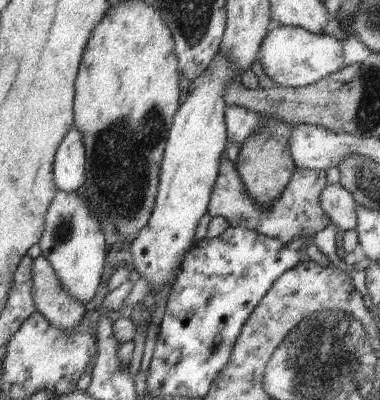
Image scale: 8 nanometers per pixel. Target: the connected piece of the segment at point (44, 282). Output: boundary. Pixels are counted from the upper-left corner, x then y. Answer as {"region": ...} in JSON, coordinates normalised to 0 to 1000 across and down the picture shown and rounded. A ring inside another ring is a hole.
{"region":[[[111,638],[89,655],[84,703],[84,745],[97,780],[142,820],[189,825],[216,805],[224,765],[168,725],[132,655]]]}

